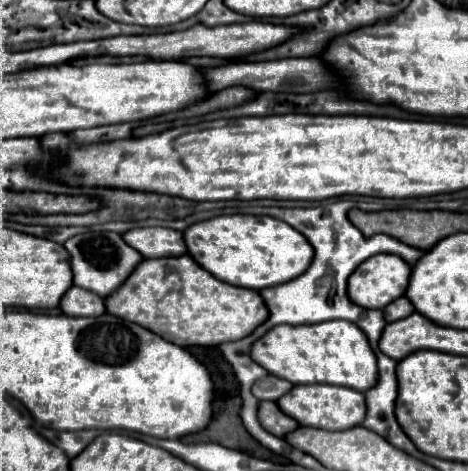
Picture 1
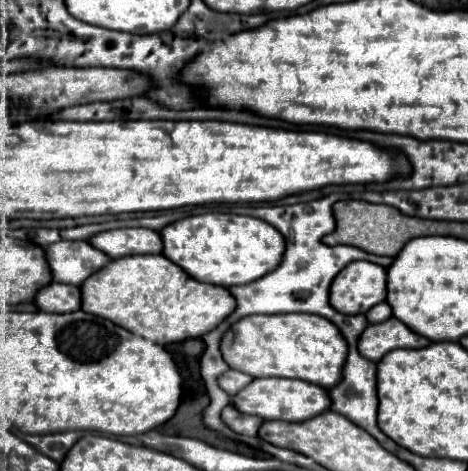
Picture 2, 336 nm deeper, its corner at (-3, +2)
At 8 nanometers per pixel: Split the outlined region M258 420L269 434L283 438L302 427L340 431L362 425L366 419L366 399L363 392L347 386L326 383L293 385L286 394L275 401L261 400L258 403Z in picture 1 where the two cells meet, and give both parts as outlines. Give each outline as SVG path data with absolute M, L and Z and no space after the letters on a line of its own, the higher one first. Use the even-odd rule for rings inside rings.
M326 383L293 385L292 389L275 401L286 416L296 420L302 427L340 431L362 425L362 421L366 419L364 393L347 386Z
M259 401L257 417L266 432L279 436L279 438L284 439L288 433L299 428L298 422L290 418L290 416L286 416L286 414L278 408L276 401Z

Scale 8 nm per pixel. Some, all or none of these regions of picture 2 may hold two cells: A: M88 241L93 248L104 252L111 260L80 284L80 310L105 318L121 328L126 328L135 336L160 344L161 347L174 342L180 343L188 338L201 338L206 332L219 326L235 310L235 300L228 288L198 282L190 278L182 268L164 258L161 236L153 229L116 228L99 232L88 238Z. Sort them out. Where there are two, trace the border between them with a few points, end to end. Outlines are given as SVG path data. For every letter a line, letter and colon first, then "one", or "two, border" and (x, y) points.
A: two, border (161, 254), (122, 255), (111, 260)

